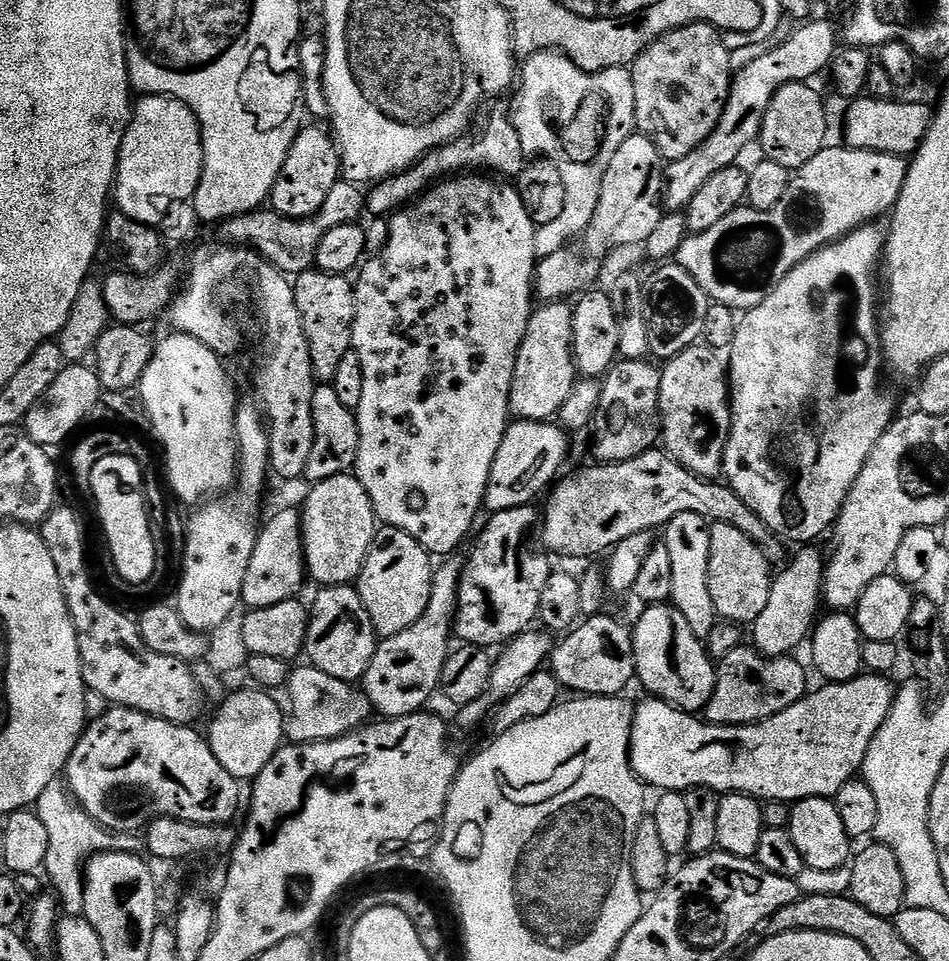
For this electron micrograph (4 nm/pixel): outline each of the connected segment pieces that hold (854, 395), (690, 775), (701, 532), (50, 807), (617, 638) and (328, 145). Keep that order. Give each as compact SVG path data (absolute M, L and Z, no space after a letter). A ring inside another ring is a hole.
M865 226L863 228L856 228L848 236L843 236L840 240L837 240L834 244L828 244L825 248L820 248L813 256L807 256L798 267L792 268L790 274L786 274L786 278L782 278L782 282L778 282L778 286L773 292L765 298L761 304L747 309L739 317L736 333L732 339L730 345L730 353L732 357L727 357L726 368L730 373L730 409L732 411L732 431L728 433L728 444L724 448L724 462L722 465L722 476L726 481L727 487L734 489L738 494L738 498L742 498L742 502L746 502L746 506L750 506L750 510L754 510L754 514L758 514L758 518L762 518L764 525L771 530L773 537L779 538L780 536L784 540L793 540L796 546L808 546L823 534L824 531L831 529L835 525L837 516L840 515L842 506L846 502L846 498L850 494L850 490L854 486L854 482L858 478L858 474L862 474L862 466L866 466L866 462L870 458L870 454L874 450L874 446L878 442L878 438L882 438L882 434L890 427L894 419L894 413L892 413L892 404L886 397L880 393L880 384L876 381L876 367L882 364L881 357L879 355L872 356L872 352L868 349L868 344L864 339L867 336L877 335L878 324L876 328L876 276L878 280L878 269L882 264L882 257L884 254L884 242L886 236L883 231L880 232L876 229L876 226Z
M861 674L855 676L853 680L847 680L841 684L831 682L825 683L825 688L809 691L801 700L794 702L794 706L790 706L786 710L782 710L778 714L774 714L770 718L760 721L759 724L709 724L707 719L701 718L699 715L684 712L680 708L675 708L673 704L667 704L665 700L655 698L644 698L639 705L635 705L632 713L632 733L630 734L630 742L628 743L628 763L631 764L636 777L645 785L658 788L665 792L685 793L689 788L709 788L718 794L739 794L742 796L751 796L757 801L765 800L787 800L795 802L805 800L811 796L822 796L825 798L835 797L838 790L842 790L842 786L847 780L853 779L864 767L864 755L868 753L870 742L874 738L874 734L878 734L878 730L882 726L882 722L886 722L886 718L892 709L892 703L896 701L897 689L892 688L892 684L887 675L884 674Z
M687 512L678 514L662 532L662 543L670 550L670 574L674 574L672 583L672 607L677 608L697 630L709 630L718 623L714 598L710 598L708 571L710 570L710 534L709 521L698 514Z
M57 778L54 782L50 782L50 786L46 786L46 790L42 790L42 794L36 799L36 803L34 805L34 811L36 813L36 816L42 820L43 826L46 826L46 831L49 835L49 845L46 849L46 856L44 860L44 865L42 867L43 875L46 877L48 875L48 880L50 883L52 883L51 891L55 893L55 895L58 897L59 903L62 905L63 911L67 913L67 915L70 916L78 916L83 917L84 914L84 870L83 867L90 856L96 856L100 852L135 852L139 853L142 848L142 840L139 835L136 834L117 834L115 832L111 832L109 828L102 827L97 820L94 818L90 818L90 814L86 814L86 810L83 808L81 804L77 804L75 800L72 799L72 794L68 790L68 785L65 783L63 779Z
M608 615L587 617L553 647L550 671L561 689L569 688L569 693L586 696L620 696L623 688L636 680L632 628Z
M304 126L294 138L290 146L290 154L286 154L282 174L270 197L270 208L278 215L305 220L307 216L318 214L318 210L322 210L322 202L326 202L330 190L334 190L336 181L341 179L342 169L338 146L330 135L329 129L325 128Z

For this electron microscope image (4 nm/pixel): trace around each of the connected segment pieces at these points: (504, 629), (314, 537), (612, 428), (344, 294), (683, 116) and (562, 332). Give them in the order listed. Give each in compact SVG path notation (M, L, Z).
M523 504L514 510L491 513L468 561L463 561L454 613L454 632L463 643L500 646L537 619L542 590L553 574L554 565L548 561L547 551L532 552L531 546L524 544L524 535L538 524L538 512L534 509L532 504Z
M345 474L326 478L320 484L311 485L307 489L308 497L302 503L302 519L304 522L304 562L309 577L317 580L317 585L333 584L351 585L357 579L364 565L364 559L372 549L372 539L378 531L376 512L372 509L370 498L355 475Z
M624 272L613 282L612 288L607 289L607 294L612 303L612 312L620 322L618 353L628 360L617 359L602 377L602 402L598 402L596 411L596 445L592 452L599 463L616 464L620 460L629 460L643 452L653 451L661 439L661 369L651 359L640 360L650 353L644 313L644 280L632 272Z
M313 270L295 277L296 305L302 318L302 330L310 346L310 362L317 381L331 382L338 366L348 352L353 351L352 327L356 317L356 289L347 275L335 276Z
M687 24L667 32L665 36L659 36L631 65L637 129L656 141L665 161L686 158L686 154L690 154L699 144L708 140L708 135L715 130L722 118L722 110L728 100L728 90L732 86L734 75L732 56L723 39L725 37L711 24Z
M544 302L533 307L510 386L508 407L515 419L551 421L559 413L562 402L570 398L570 390L578 379L576 361L572 359L572 309L568 302Z

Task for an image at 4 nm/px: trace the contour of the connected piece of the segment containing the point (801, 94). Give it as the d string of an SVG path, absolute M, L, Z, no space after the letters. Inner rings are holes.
M808 82L798 84L787 84L782 86L782 90L778 90L778 94L774 94L774 98L770 102L770 106L765 110L762 118L762 126L758 137L758 148L761 148L763 155L772 161L778 162L780 166L786 166L788 171L796 171L810 162L814 155L824 149L823 139L826 137L826 110L825 97L820 97L818 93L812 89L813 85Z

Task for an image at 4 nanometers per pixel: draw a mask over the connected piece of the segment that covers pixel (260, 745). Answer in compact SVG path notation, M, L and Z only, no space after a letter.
M245 688L225 695L212 725L206 731L206 739L214 758L235 780L251 782L259 772L274 758L274 754L285 743L284 718L282 704L275 700L275 695L256 688Z

